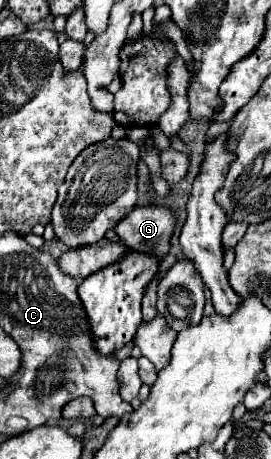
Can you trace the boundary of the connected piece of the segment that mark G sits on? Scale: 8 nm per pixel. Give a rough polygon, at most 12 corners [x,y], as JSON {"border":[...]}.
{"border":[[136,207],[118,237],[164,259],[176,229],[166,207]]}

